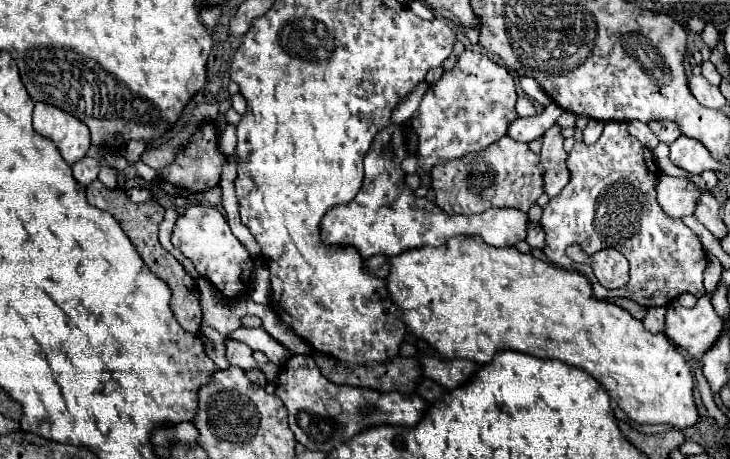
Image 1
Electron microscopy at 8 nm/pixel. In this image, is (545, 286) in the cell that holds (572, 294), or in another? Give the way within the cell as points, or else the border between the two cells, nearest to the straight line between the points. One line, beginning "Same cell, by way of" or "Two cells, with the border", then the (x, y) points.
Same cell, by way of (559, 286)

